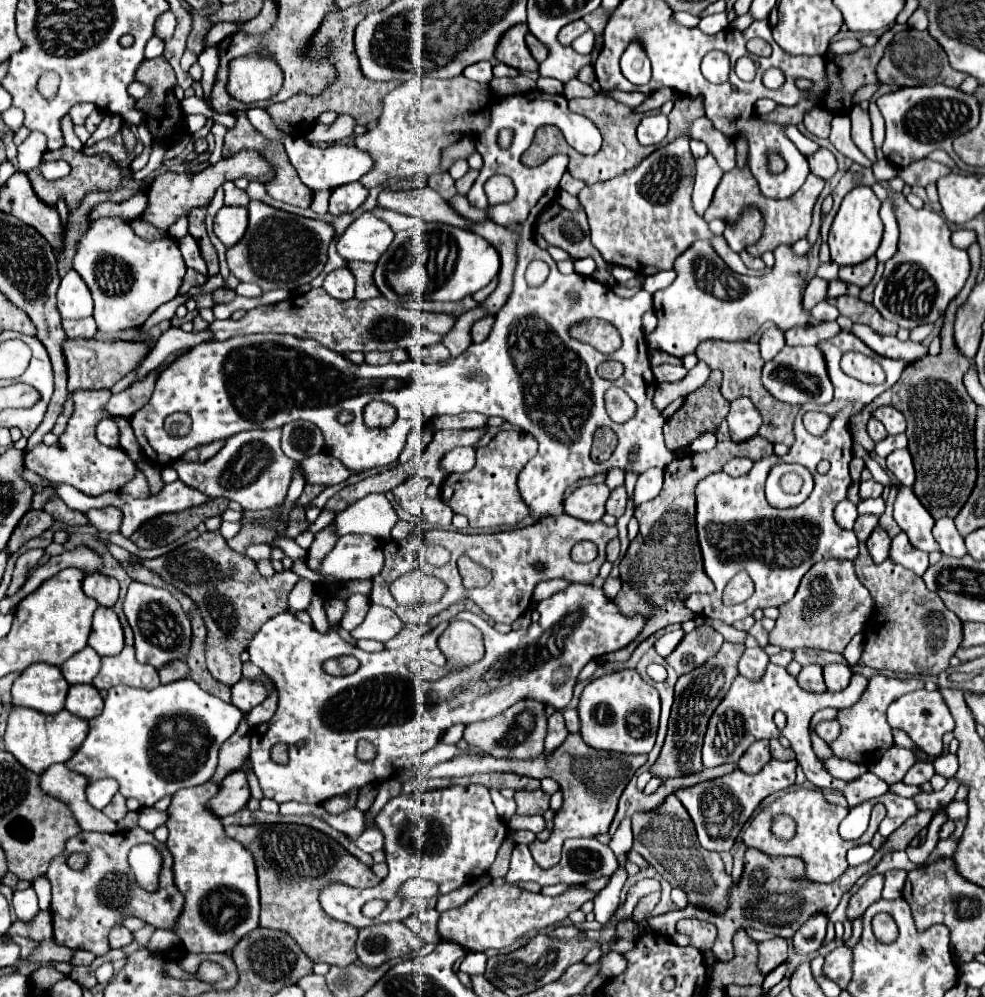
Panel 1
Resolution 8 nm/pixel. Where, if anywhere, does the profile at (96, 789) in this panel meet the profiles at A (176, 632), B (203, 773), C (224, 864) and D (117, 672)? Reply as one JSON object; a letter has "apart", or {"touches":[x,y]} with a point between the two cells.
{"A":"apart","B":{"touches":[106,778]},"C":"apart","D":"apart"}

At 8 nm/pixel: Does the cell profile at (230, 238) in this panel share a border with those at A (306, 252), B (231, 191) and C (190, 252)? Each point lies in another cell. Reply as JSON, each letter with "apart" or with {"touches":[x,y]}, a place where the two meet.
{"A":{"touches":[245,229]},"B":{"touches":[235,205]},"C":"apart"}

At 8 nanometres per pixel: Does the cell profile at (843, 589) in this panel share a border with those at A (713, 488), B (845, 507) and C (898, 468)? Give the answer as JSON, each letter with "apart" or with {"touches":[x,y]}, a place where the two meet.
{"A":{"touches":[808,570]},"B":"apart","C":"apart"}

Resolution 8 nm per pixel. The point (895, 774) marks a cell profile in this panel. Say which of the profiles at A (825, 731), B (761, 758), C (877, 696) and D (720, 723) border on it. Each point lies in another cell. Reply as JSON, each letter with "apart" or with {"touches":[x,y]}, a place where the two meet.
{"A":"apart","B":"apart","C":{"touches":[879,757]},"D":{"touches":[878,776]}}

